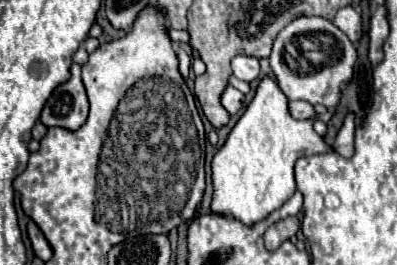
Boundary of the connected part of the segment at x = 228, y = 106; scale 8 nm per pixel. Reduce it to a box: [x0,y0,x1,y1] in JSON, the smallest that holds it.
[221,84,245,114]

